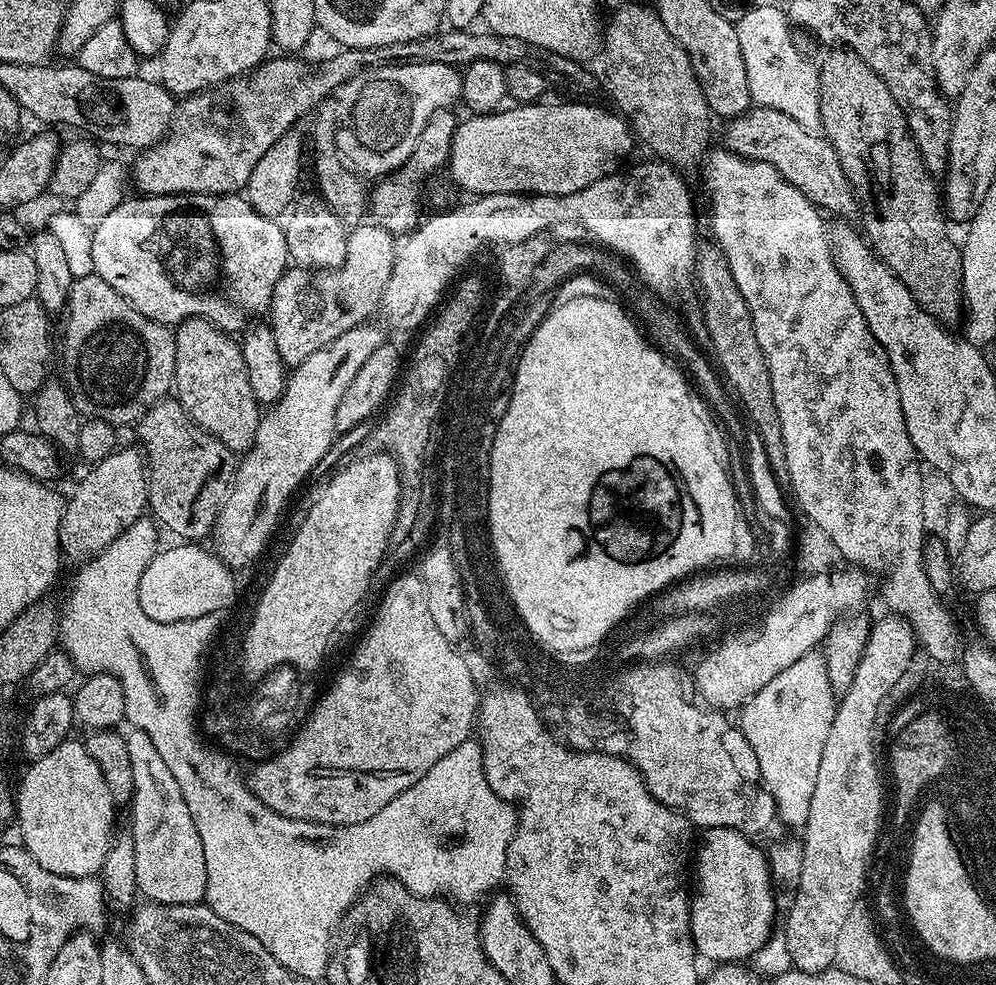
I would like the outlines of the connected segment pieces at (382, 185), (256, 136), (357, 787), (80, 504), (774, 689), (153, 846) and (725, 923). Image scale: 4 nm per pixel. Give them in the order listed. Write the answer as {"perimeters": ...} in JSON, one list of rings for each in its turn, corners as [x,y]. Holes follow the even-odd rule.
{"perimeters":[[[[440,108],[434,114],[430,114],[430,122],[422,126],[422,134],[418,134],[418,142],[414,142],[414,150],[403,168],[397,168],[387,176],[377,179],[376,189],[374,187],[371,189],[371,219],[392,233],[393,237],[403,237],[414,231],[417,224],[421,223],[422,215],[420,216],[420,204],[416,201],[416,187],[419,186],[423,176],[428,176],[447,165],[458,123],[458,116],[454,113],[455,111],[447,108]]],[[[453,27],[452,32],[444,32],[445,30],[437,31],[431,36],[425,36],[423,40],[415,40],[414,42],[394,42],[394,46],[378,46],[377,48],[344,48],[336,50],[332,56],[332,60],[324,60],[321,64],[303,64],[300,60],[291,60],[291,55],[284,54],[280,57],[281,60],[272,60],[273,58],[265,59],[264,63],[253,68],[250,72],[245,72],[243,76],[236,76],[232,80],[228,80],[224,84],[218,84],[215,88],[206,88],[203,92],[196,92],[192,96],[185,96],[176,105],[176,114],[172,121],[172,125],[168,127],[168,133],[161,138],[158,143],[149,148],[143,149],[139,153],[140,156],[133,164],[130,164],[130,180],[134,185],[136,183],[136,192],[146,196],[227,196],[229,194],[239,193],[247,186],[248,179],[254,173],[254,166],[258,164],[258,160],[266,154],[266,150],[274,146],[284,134],[295,129],[300,123],[299,120],[304,115],[311,113],[313,110],[320,107],[325,100],[329,99],[333,94],[339,93],[343,84],[348,84],[354,78],[358,78],[358,74],[362,74],[366,70],[374,70],[375,68],[385,68],[386,66],[406,66],[407,64],[450,64],[453,66],[465,66],[472,62],[477,62],[478,59],[489,59],[490,62],[496,62],[503,66],[520,66],[525,63],[524,60],[528,55],[534,52],[531,44],[522,42],[522,38],[510,38],[509,36],[500,36],[496,32],[481,30],[481,32],[472,32],[473,30],[465,30],[462,28]]],[[[416,574],[400,576],[397,580],[389,582],[388,589],[385,590],[384,597],[381,598],[380,605],[376,608],[376,617],[373,618],[368,633],[361,638],[360,645],[357,646],[356,653],[352,656],[352,661],[344,668],[344,673],[339,673],[335,679],[336,686],[327,685],[326,691],[323,693],[324,703],[317,708],[312,723],[308,724],[304,732],[300,733],[300,738],[296,740],[291,752],[285,752],[284,756],[280,756],[272,764],[266,764],[264,768],[260,768],[255,773],[255,787],[251,792],[255,794],[256,798],[266,799],[272,807],[279,808],[280,812],[287,813],[292,818],[309,817],[318,824],[334,825],[357,824],[374,818],[374,814],[378,814],[378,810],[382,810],[382,806],[386,806],[386,802],[398,798],[398,794],[402,794],[402,790],[414,786],[414,782],[418,782],[418,778],[422,778],[422,774],[426,774],[430,770],[430,766],[434,766],[434,762],[438,762],[438,758],[446,758],[446,754],[450,754],[450,750],[454,750],[454,746],[462,746],[462,742],[470,739],[478,724],[478,707],[482,699],[478,692],[476,694],[478,680],[469,676],[467,662],[446,642],[442,630],[438,630],[438,626],[434,626],[430,605],[426,603],[424,584]]],[[[117,447],[102,462],[91,465],[67,497],[60,523],[60,551],[63,559],[80,566],[103,552],[148,508],[146,457],[139,447]]],[[[813,650],[779,671],[743,705],[739,713],[741,721],[738,727],[750,742],[755,757],[760,760],[764,786],[777,799],[778,815],[787,827],[802,828],[807,822],[824,743],[830,733],[837,705],[824,655]],[[772,714],[784,716],[784,728],[788,728],[788,732],[772,732]]],[[[137,728],[129,733],[124,741],[134,773],[130,831],[134,838],[134,870],[139,895],[154,904],[199,904],[206,890],[206,854],[202,854],[198,826],[194,826],[186,798],[182,798],[178,782],[158,755],[150,734]]],[[[712,827],[701,836],[702,846],[694,858],[694,885],[690,896],[691,934],[697,953],[711,962],[744,962],[756,952],[774,933],[776,906],[772,896],[774,886],[768,869],[765,851],[751,839],[730,827]]]]}

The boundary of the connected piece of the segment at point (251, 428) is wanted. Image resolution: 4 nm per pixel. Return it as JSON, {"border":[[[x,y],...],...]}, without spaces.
{"border":[[[183,320],[175,325],[174,335],[174,396],[187,410],[188,417],[202,430],[206,430],[218,442],[225,444],[234,454],[243,454],[251,448],[254,434],[260,425],[262,406],[254,398],[254,390],[250,390],[250,374],[246,370],[246,362],[242,358],[240,344],[229,333],[208,320]]]}

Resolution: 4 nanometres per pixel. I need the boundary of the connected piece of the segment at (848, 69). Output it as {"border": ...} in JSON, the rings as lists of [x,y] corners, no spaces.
{"border":[[[836,46],[833,49],[818,64],[819,127],[830,146],[834,146],[838,162],[842,162],[842,170],[856,196],[858,220],[864,223],[863,235],[881,262],[907,286],[910,294],[914,294],[918,306],[941,324],[952,326],[956,319],[961,319],[965,311],[963,258],[961,245],[952,241],[952,236],[948,233],[941,185],[924,165],[924,159],[920,157],[918,146],[908,129],[902,106],[898,106],[898,102],[894,102],[894,94],[890,94],[890,86],[886,86],[886,82],[882,82],[882,78],[878,78],[878,74],[874,74],[874,70],[870,70],[870,66],[866,66],[866,62],[862,62],[862,58],[858,58],[858,54],[851,48]]]}

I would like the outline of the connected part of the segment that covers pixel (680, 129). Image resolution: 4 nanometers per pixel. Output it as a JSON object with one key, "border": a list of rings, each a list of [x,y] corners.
{"border":[[[624,4],[612,16],[612,21],[608,24],[608,33],[603,33],[602,44],[604,40],[604,60],[608,63],[608,92],[612,95],[612,100],[617,104],[619,115],[623,116],[632,126],[632,130],[637,141],[640,140],[649,148],[653,157],[659,158],[661,161],[667,162],[677,170],[685,170],[684,168],[692,168],[701,163],[705,159],[706,153],[709,151],[710,143],[708,139],[712,136],[712,120],[714,121],[713,113],[708,110],[708,103],[704,97],[702,86],[698,82],[698,78],[692,69],[692,60],[684,52],[684,47],[669,34],[666,26],[662,26],[659,16],[651,7],[648,8],[644,4]]]}

